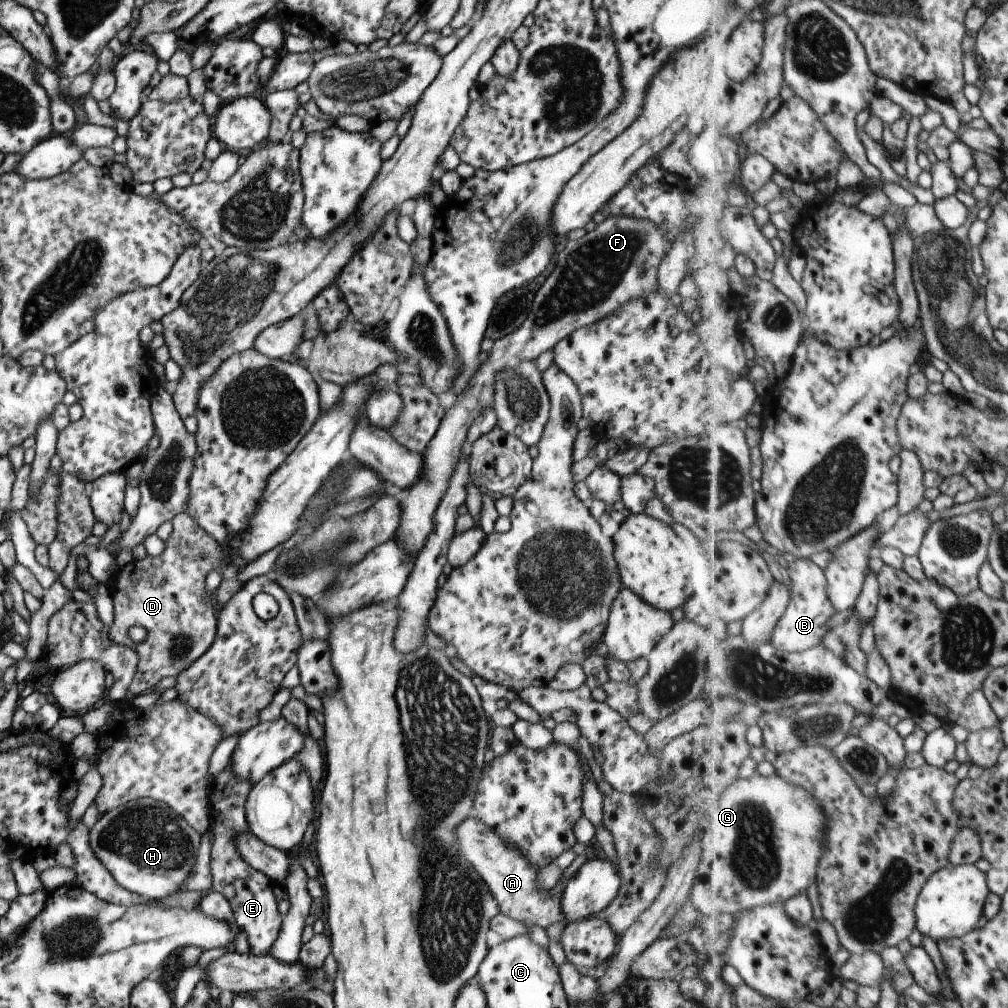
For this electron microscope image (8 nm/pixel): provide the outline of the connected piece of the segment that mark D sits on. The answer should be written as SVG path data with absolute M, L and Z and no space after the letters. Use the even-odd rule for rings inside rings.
M183 511L173 516L173 530L164 544L164 552L160 556L148 556L133 559L127 565L117 569L110 582L110 600L114 609L114 620L107 630L108 640L115 645L131 648L137 656L136 672L128 685L130 698L137 697L145 690L151 690L155 684L165 677L177 677L193 662L202 656L213 643L216 636L217 607L211 597L205 596L204 579L212 569L223 565L222 550L205 535L194 521ZM133 625L141 626L147 635L141 643L133 643L127 636L127 629Z

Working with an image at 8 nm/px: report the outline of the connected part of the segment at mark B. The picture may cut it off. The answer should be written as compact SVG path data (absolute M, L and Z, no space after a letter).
M797 559L789 564L787 570L791 579L792 599L775 627L771 642L782 651L805 652L824 644L825 636L831 632L831 628L825 627L825 622L838 611L829 596L829 580L813 560Z

